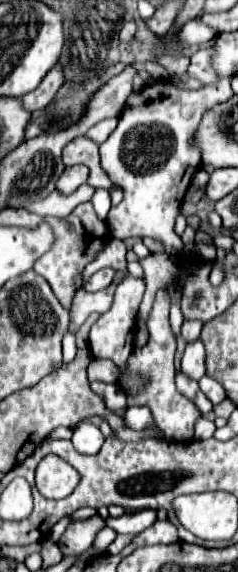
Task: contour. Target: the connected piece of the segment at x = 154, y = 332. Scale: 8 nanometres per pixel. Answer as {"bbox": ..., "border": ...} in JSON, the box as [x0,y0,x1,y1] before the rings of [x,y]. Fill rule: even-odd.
{"bbox":[129,290,201,442],"border":[[[159,290],[155,296],[153,308],[151,308],[149,318],[147,318],[147,330],[149,330],[147,346],[133,350],[133,354],[129,358],[129,368],[133,372],[141,372],[141,374],[151,376],[151,384],[139,396],[135,396],[135,404],[151,408],[151,414],[153,414],[157,426],[163,430],[167,440],[189,442],[189,440],[193,440],[195,422],[201,418],[201,412],[197,410],[197,406],[191,400],[187,400],[175,388],[175,368],[173,368],[175,334],[173,334],[171,324],[169,324],[169,294],[165,290]]]}

